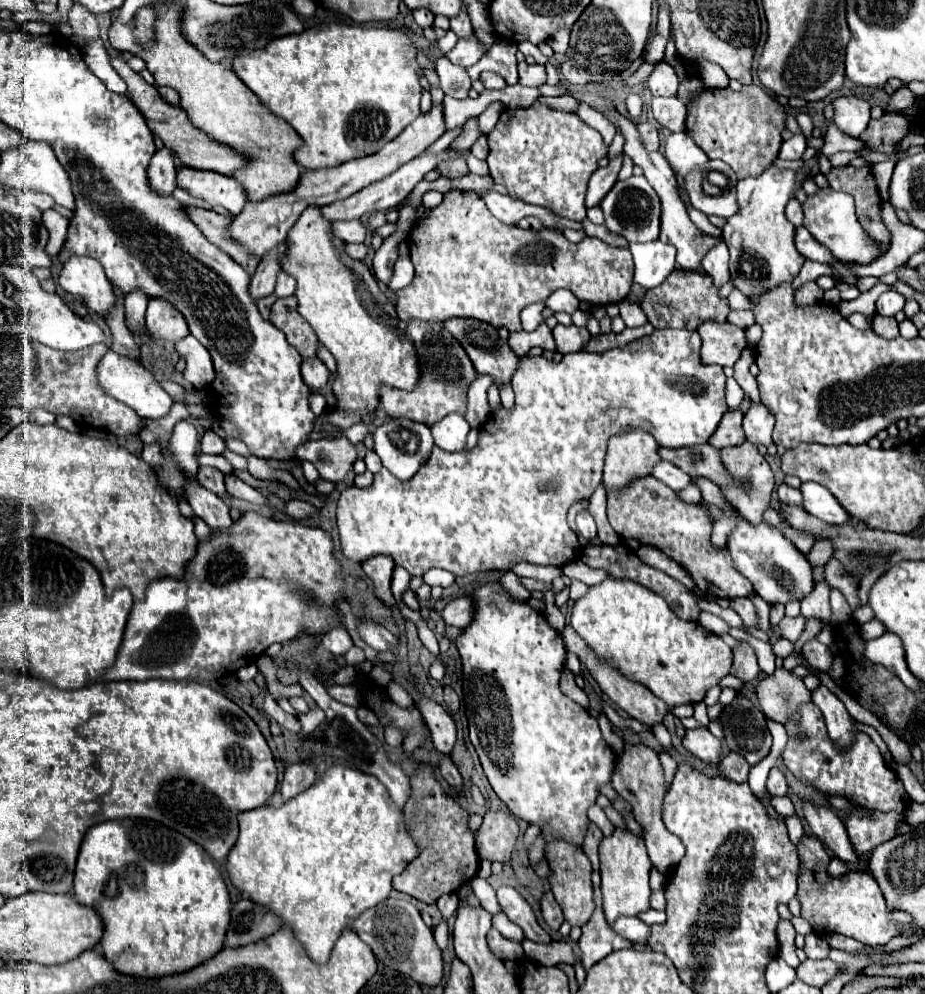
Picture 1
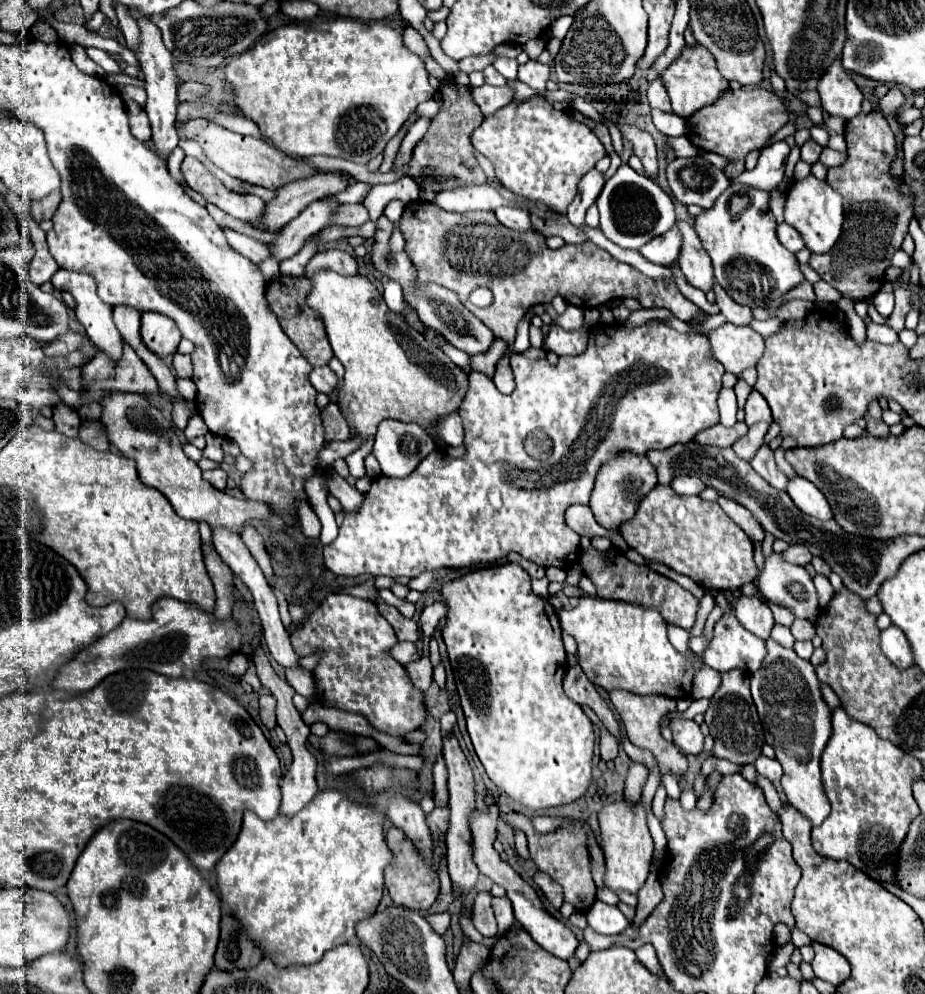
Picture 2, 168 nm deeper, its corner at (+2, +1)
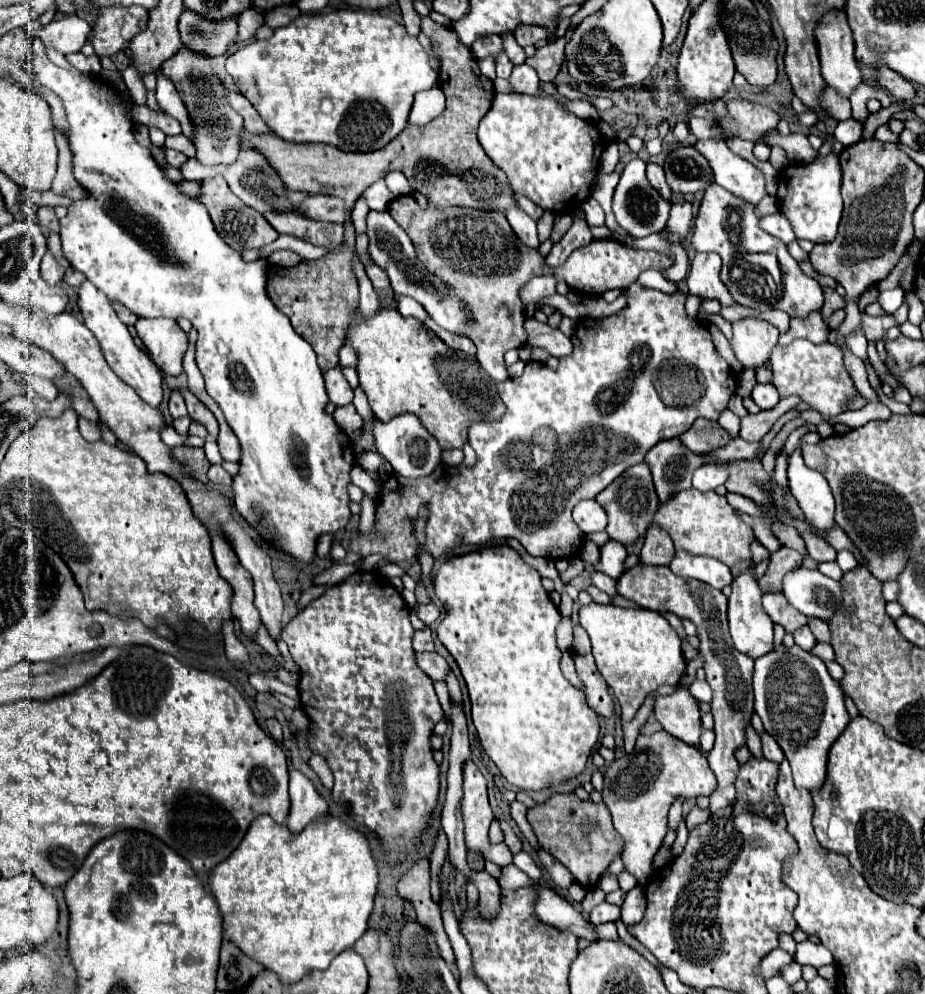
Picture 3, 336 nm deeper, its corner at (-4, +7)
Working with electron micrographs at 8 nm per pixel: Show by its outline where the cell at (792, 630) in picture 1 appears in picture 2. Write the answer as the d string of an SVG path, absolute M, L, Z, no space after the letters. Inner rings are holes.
M800 618L794 620L794 624L790 626L790 630L792 630L792 634L794 634L796 640L812 640L814 634L816 634L814 624L808 622L808 620L800 620Z

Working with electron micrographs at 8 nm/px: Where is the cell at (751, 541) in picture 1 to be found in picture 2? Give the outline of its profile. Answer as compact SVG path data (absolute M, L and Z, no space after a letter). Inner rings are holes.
M772 552L764 560L758 588L766 600L788 608L796 618L808 620L818 612L818 598L808 570L784 562L784 556L778 552Z

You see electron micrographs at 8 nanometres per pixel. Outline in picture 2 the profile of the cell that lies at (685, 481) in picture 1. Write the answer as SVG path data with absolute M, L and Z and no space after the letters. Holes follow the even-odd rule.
M680 476L680 478L674 478L670 482L672 490L678 492L678 494L698 494L702 488L706 488L700 478L694 478L694 476Z

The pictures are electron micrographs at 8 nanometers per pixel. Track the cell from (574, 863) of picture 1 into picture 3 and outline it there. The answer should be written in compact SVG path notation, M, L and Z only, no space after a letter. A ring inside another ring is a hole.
M554 794L544 804L528 810L528 822L540 846L562 862L574 874L574 880L588 890L596 886L612 860L622 854L622 838L614 830L610 812L602 802L580 800L576 794Z

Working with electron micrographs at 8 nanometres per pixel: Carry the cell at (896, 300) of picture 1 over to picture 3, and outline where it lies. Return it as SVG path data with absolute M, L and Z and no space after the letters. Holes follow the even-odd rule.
M892 288L892 290L884 290L878 296L878 304L886 310L886 312L896 312L904 302L904 292L900 288Z

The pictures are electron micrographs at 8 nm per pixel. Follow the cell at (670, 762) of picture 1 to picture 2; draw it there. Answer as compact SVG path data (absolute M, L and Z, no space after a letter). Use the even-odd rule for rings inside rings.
M661 784L659 788L656 790L656 793L652 801L652 811L659 820L662 820L662 818L664 817L664 805L666 797L666 790L664 786Z

